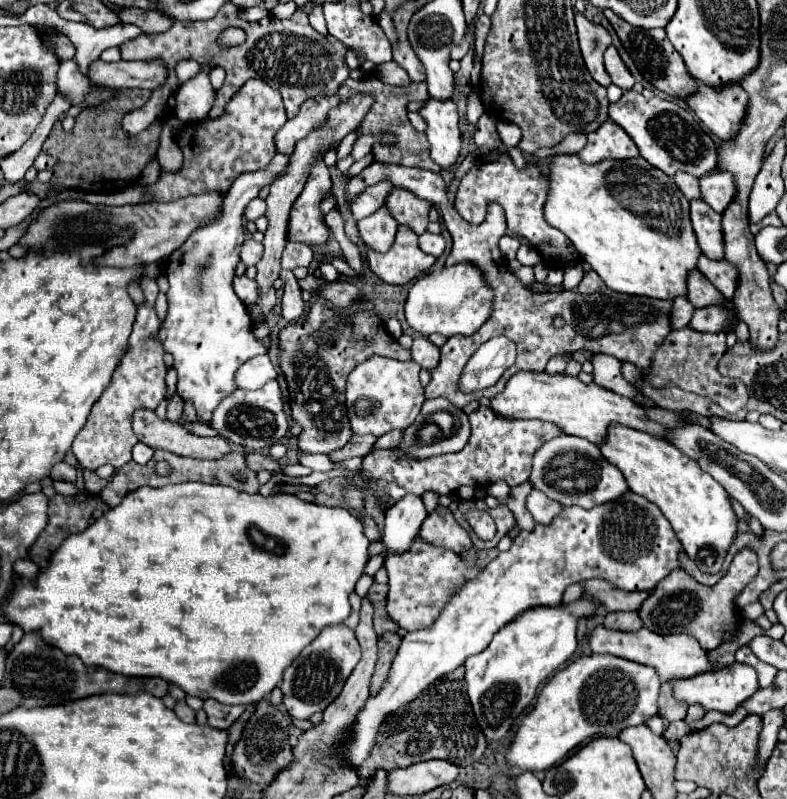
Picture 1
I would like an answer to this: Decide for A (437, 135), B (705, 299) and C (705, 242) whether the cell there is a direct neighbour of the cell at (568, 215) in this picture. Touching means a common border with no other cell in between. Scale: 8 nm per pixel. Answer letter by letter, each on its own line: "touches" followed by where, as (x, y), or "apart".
A: apart
B: touches (686, 280)
C: touches (692, 228)

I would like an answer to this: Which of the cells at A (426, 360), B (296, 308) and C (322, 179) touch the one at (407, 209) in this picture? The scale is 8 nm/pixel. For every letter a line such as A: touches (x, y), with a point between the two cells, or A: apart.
A: apart
B: apart
C: apart

